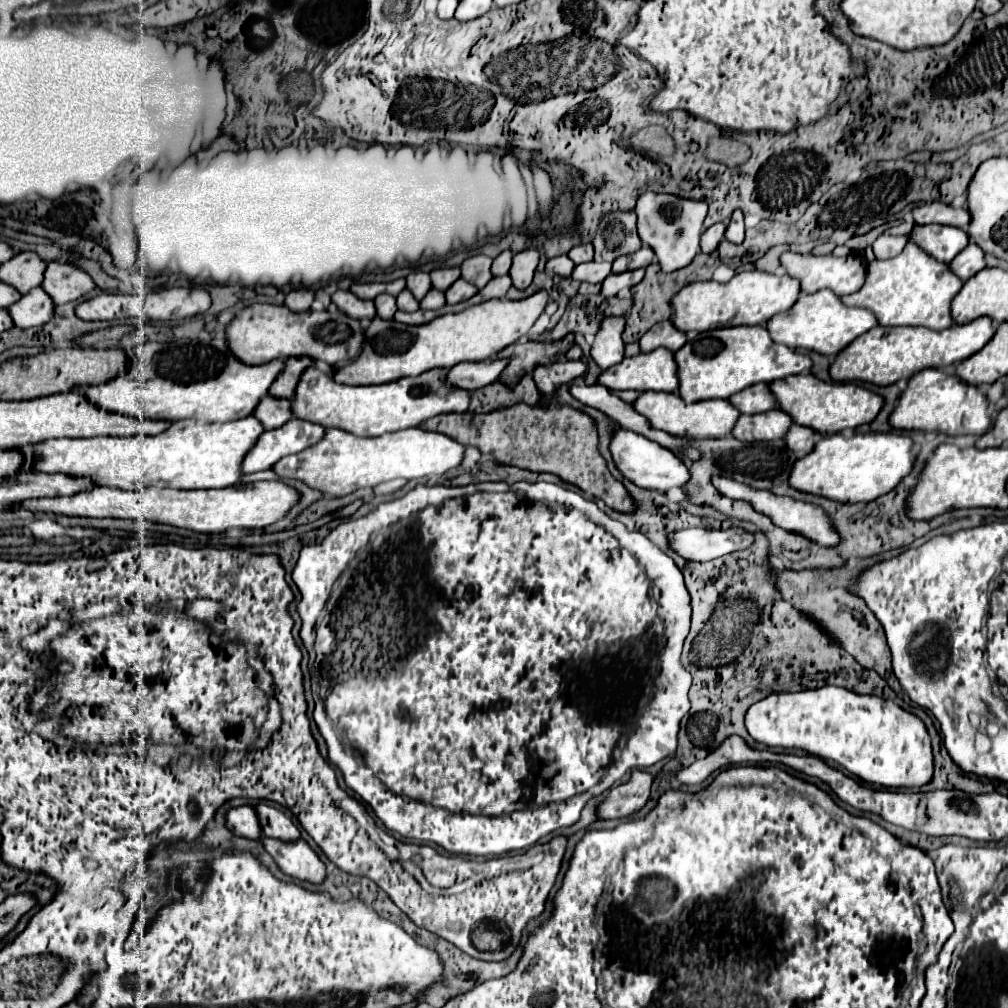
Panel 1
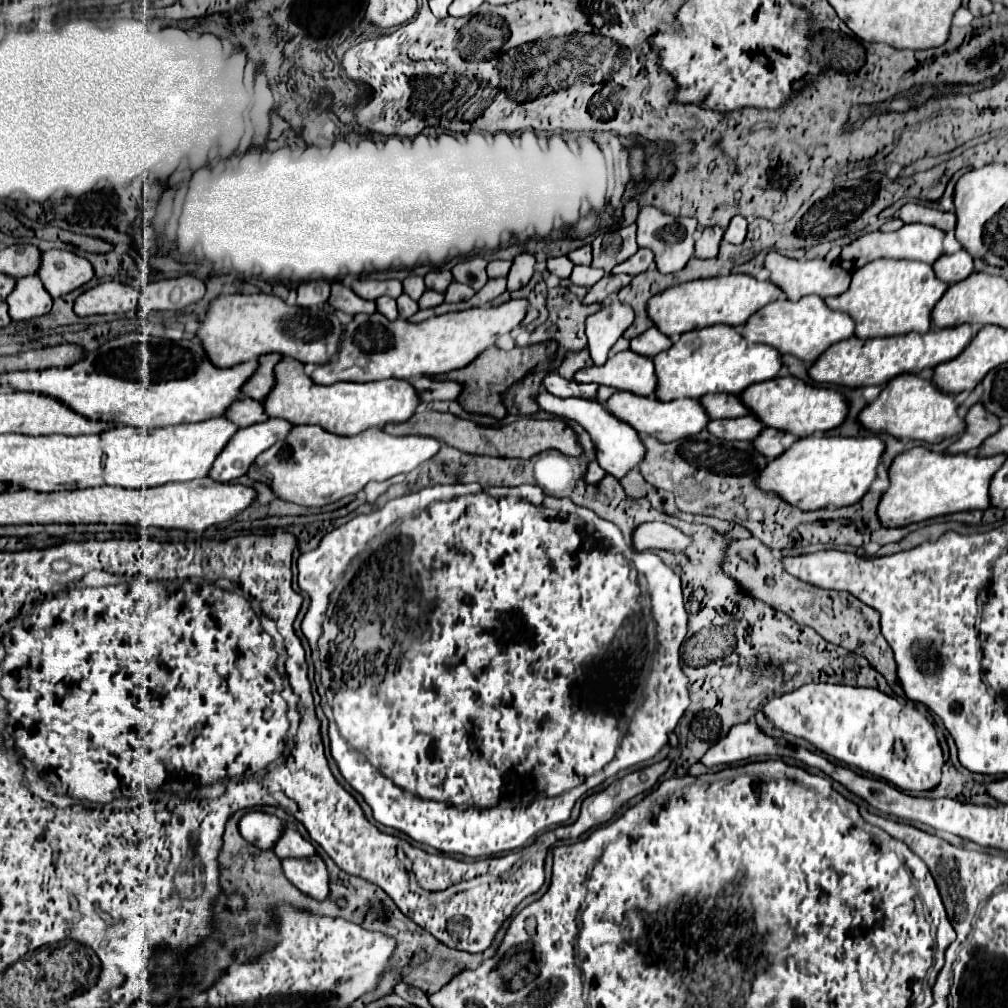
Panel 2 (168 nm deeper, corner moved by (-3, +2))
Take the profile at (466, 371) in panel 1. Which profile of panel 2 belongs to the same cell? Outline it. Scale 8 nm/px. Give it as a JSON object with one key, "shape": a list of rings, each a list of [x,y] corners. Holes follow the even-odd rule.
{"shape":[[[421,378],[411,382],[423,402],[433,400],[457,400],[459,392],[463,392],[463,384],[455,384],[449,380],[433,380],[433,378]]]}

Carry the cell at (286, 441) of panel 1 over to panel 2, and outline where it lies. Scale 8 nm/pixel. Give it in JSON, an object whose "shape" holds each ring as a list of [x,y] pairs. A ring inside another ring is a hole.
{"shape":[[[269,418],[267,422],[241,428],[215,460],[211,478],[219,482],[231,482],[247,474],[247,468],[251,468],[255,456],[271,448],[271,444],[285,440],[291,428],[291,422],[281,418]]]}

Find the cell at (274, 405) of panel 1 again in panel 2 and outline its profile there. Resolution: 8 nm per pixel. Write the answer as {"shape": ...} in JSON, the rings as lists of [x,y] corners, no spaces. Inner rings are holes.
{"shape":[[[245,398],[243,400],[237,400],[225,414],[231,422],[235,422],[237,426],[251,426],[251,424],[259,424],[263,420],[267,420],[267,412],[263,408],[263,402],[259,400],[251,400],[251,398]]]}

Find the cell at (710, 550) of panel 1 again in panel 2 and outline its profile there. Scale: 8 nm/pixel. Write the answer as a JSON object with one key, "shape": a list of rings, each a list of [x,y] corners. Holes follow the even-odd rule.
{"shape":[[[665,522],[641,524],[633,534],[633,544],[637,550],[673,550],[683,552],[693,544],[693,538],[683,534]]]}

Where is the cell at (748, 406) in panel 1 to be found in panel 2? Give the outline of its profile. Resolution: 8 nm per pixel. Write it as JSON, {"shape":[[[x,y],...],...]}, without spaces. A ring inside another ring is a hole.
{"shape":[[[703,396],[701,402],[711,418],[739,418],[751,414],[739,396]]]}

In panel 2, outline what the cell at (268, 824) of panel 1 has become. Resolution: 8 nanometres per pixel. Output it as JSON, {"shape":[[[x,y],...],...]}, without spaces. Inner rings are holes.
{"shape":[[[291,826],[283,828],[281,838],[275,842],[273,846],[275,854],[279,858],[289,858],[289,856],[313,856],[315,848],[311,842],[307,842],[297,830],[293,830]]]}

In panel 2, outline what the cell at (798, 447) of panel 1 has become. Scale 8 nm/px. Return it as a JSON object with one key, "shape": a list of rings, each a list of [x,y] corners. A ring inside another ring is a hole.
{"shape":[[[765,428],[757,438],[755,438],[755,448],[767,456],[767,458],[777,458],[783,454],[785,446],[781,444],[781,438],[785,436],[783,430],[777,428]]]}

